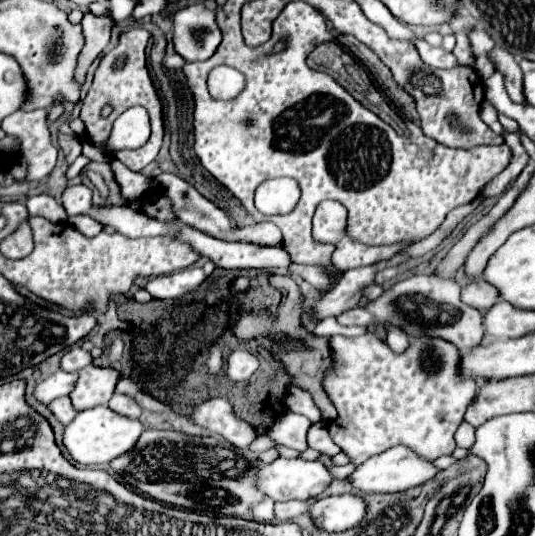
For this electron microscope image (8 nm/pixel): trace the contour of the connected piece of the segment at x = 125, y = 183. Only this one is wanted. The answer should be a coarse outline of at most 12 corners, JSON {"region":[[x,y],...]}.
{"region":[[109,161],[123,199],[135,201],[149,189],[151,179]]}

